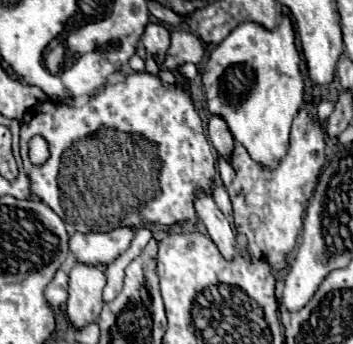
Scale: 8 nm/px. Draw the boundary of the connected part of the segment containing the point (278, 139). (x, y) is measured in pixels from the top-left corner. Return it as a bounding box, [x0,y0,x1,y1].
[203,16,303,170]

